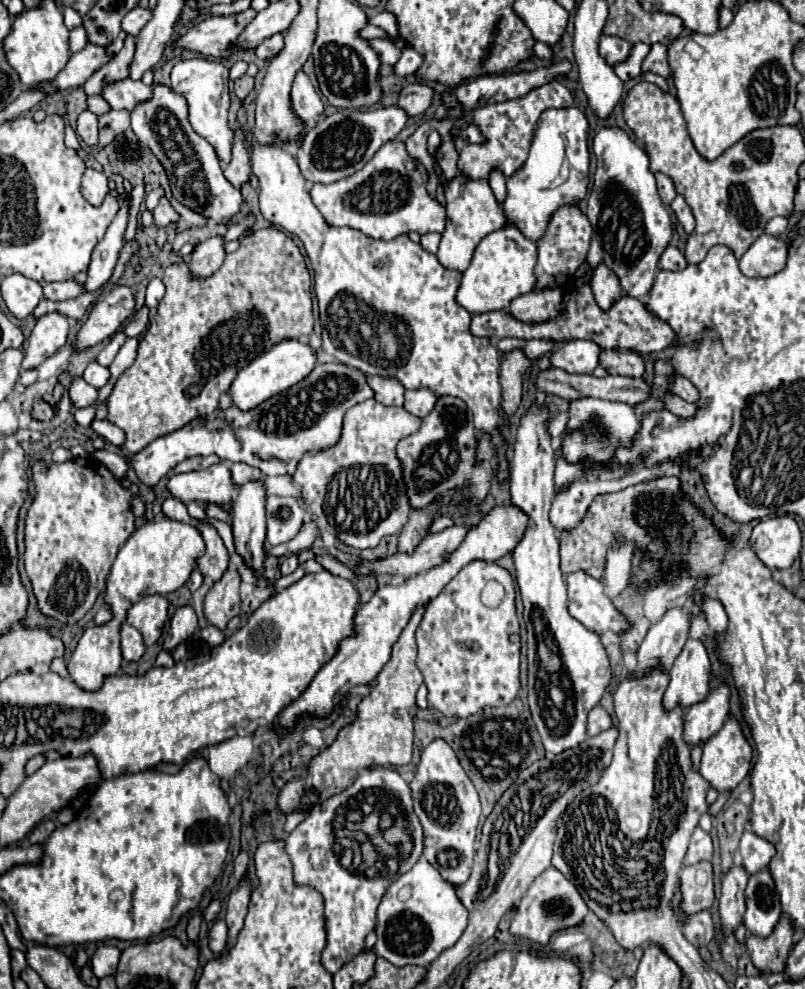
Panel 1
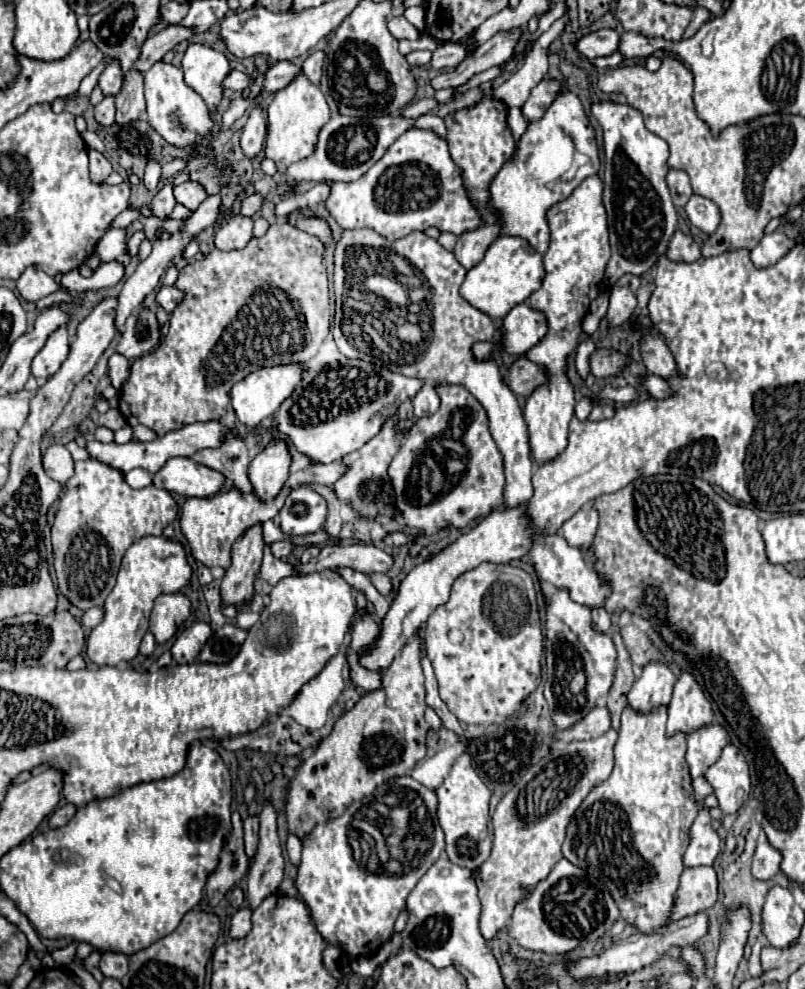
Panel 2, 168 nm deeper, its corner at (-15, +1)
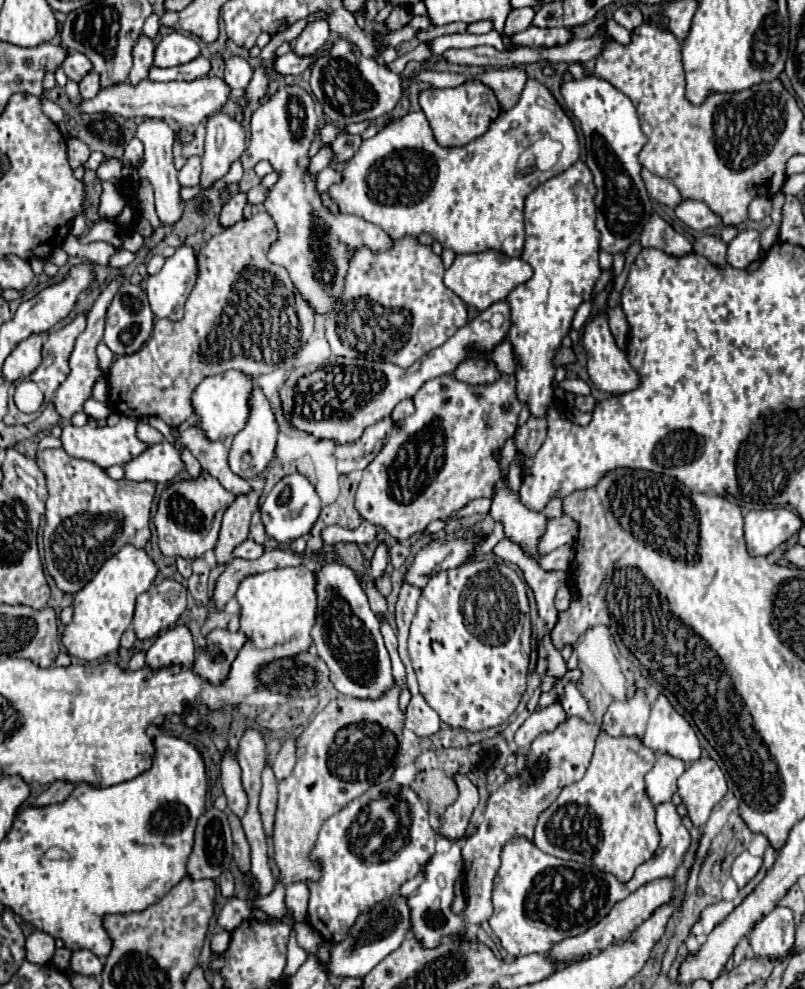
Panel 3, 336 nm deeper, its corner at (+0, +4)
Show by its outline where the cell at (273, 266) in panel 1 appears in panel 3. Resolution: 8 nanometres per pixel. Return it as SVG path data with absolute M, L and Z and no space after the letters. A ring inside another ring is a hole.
M254 213L250 219L240 219L236 225L232 227L226 227L222 233L214 235L206 245L204 249L198 253L198 269L200 269L200 275L198 275L198 281L190 293L190 299L186 301L186 313L184 313L184 319L182 321L176 321L172 323L170 319L156 319L154 321L154 331L150 335L150 339L144 343L144 347L132 355L124 355L124 357L118 357L110 371L108 371L108 383L110 383L110 393L108 393L108 407L118 413L118 415L126 415L126 417L132 417L132 419L140 419L140 417L160 417L166 425L180 425L182 421L186 421L190 417L190 393L196 389L196 385L208 377L208 375L218 375L218 373L224 373L228 369L246 369L246 375L252 377L252 379L258 379L260 375L264 373L270 373L274 371L276 367L290 367L292 365L292 359L294 355L298 353L298 349L308 341L308 337L312 335L312 329L314 329L314 313L312 309L308 307L308 303L304 303L304 299L300 299L300 293L296 291L288 271L284 271L284 267L280 265L274 265L268 261L266 253L268 253L268 247L272 245L272 239L276 239L276 225L272 223L272 217L268 213Z

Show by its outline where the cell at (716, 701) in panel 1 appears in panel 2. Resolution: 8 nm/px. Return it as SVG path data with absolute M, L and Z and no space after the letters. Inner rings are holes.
M719 722L697 728L687 736L687 764L691 766L693 778L705 774L705 770L719 758L723 746L727 746L727 740L727 730Z

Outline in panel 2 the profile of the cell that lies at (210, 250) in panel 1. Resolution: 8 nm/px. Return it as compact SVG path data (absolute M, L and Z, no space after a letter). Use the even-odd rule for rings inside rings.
M241 214L233 216L225 224L221 224L215 232L215 246L223 252L229 250L241 250L247 246L251 240L251 230L253 230L253 220L243 218Z

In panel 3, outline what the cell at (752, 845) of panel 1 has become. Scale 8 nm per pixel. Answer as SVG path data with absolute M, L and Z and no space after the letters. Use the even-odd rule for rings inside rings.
M748 851L738 855L734 865L732 865L732 879L736 881L738 889L746 887L746 883L752 881L752 877L760 871L760 867L762 867L762 857L750 855Z

